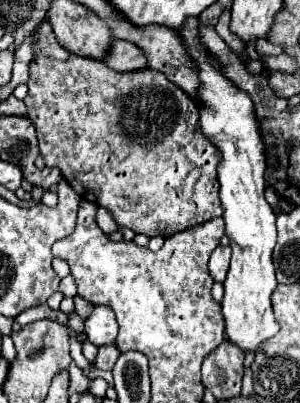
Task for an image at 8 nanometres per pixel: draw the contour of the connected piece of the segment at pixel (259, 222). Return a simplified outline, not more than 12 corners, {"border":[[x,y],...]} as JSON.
{"border":[[197,39],[197,93],[217,167],[231,265],[225,339],[257,351],[279,331],[275,213],[251,97]]}

